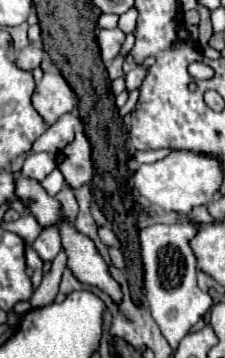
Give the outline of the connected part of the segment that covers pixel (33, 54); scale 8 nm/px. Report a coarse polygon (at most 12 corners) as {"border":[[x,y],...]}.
{"border":[[27,45],[17,55],[21,69],[33,71],[41,65],[43,47]]}

